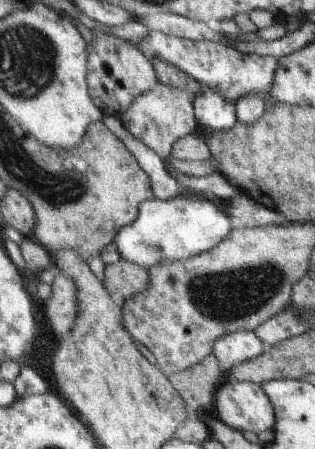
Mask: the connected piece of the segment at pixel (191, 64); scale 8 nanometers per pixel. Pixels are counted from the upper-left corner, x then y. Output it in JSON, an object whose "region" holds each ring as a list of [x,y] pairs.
{"region":[[[149,30],[146,41],[138,46],[141,46],[140,48],[149,58],[156,55],[176,65],[182,72],[195,78],[200,86],[216,89],[225,99],[234,104],[238,97],[249,92],[260,93],[265,98],[266,104],[277,103],[271,98],[269,90],[273,88],[273,80],[281,58],[242,53],[224,44],[205,40],[193,41],[156,30]]]}

